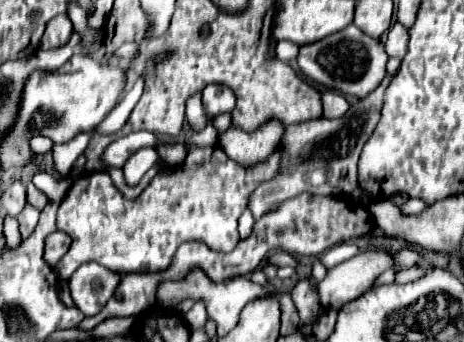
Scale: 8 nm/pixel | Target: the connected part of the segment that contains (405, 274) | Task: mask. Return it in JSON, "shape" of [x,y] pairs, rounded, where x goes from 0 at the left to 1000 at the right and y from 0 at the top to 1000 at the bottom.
{"shape":[[[925,775],[925,781],[886,781],[886,787],[873,787],[873,792],[856,798],[856,827],[886,827],[886,822],[899,822],[899,816],[916,810],[929,787],[938,787],[938,781]]]}

